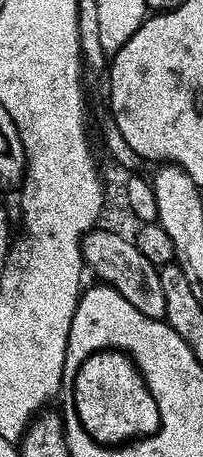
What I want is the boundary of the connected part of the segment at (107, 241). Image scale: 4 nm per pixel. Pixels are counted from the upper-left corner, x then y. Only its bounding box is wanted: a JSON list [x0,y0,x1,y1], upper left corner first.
[81,228,166,319]

